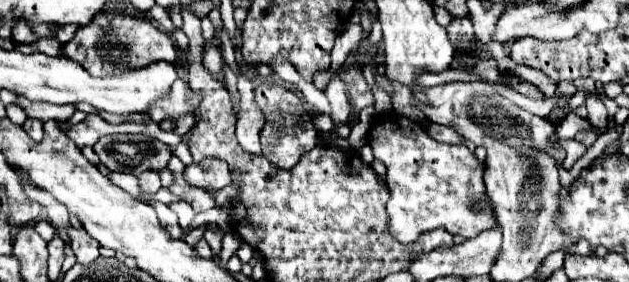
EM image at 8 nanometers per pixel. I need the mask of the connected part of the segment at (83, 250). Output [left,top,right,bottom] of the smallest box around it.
[69,228,99,264]

